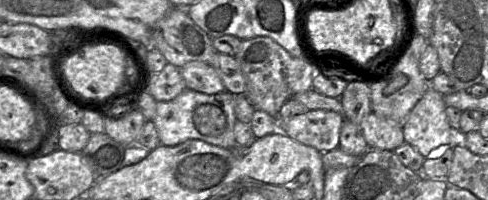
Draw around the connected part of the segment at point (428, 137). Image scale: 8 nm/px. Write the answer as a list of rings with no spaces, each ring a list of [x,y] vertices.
[[[429,87],[402,123],[405,143],[413,146],[425,158],[440,157],[457,143],[456,130],[449,124],[443,97],[444,95]]]

